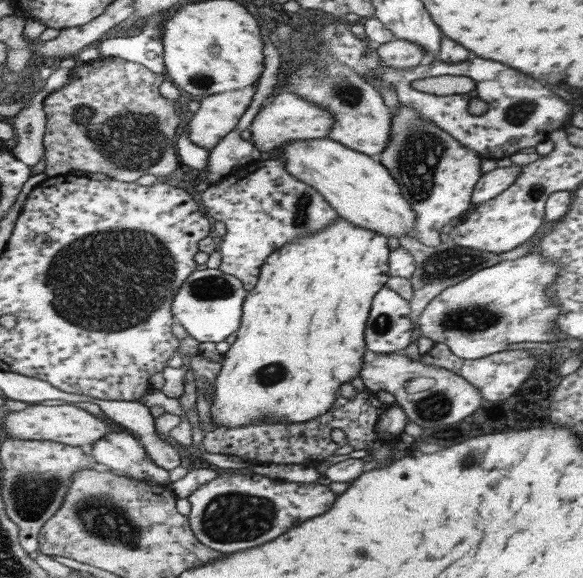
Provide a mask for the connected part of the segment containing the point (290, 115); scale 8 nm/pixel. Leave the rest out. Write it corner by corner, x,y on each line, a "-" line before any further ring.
283,91
271,103
261,108
251,124
251,141
265,153
279,151
281,147
289,145
291,141
303,139
319,139
328,137
335,117
325,107
314,105
292,92

